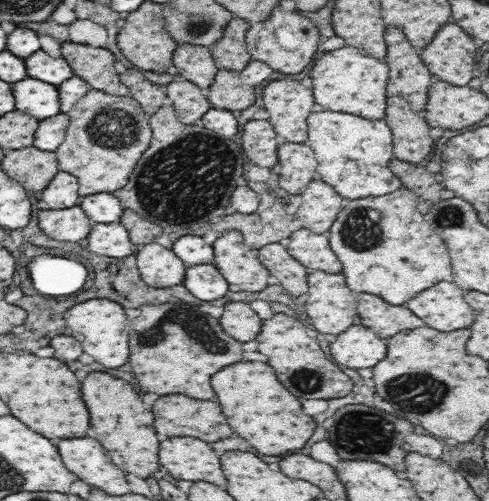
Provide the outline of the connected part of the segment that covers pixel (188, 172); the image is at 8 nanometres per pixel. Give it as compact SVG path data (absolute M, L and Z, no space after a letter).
M170 102L165 103L154 115L149 116L150 129L152 130L152 143L144 151L142 159L138 161L134 173L130 175L128 185L117 189L113 194L120 200L125 210L135 211L144 219L168 229L177 236L182 232L204 234L208 231L210 223L216 217L222 217L226 205L231 203L230 197L236 186L246 186L247 181L242 177L242 149L236 141L218 137L214 131L206 131L206 149L202 149L202 125L194 123L186 125L176 115L176 110Z

